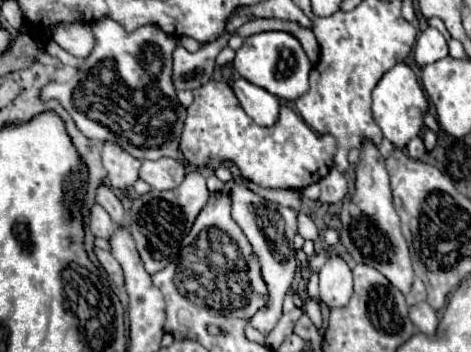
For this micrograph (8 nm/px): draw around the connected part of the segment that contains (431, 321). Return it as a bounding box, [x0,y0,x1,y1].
[409,301,439,335]

